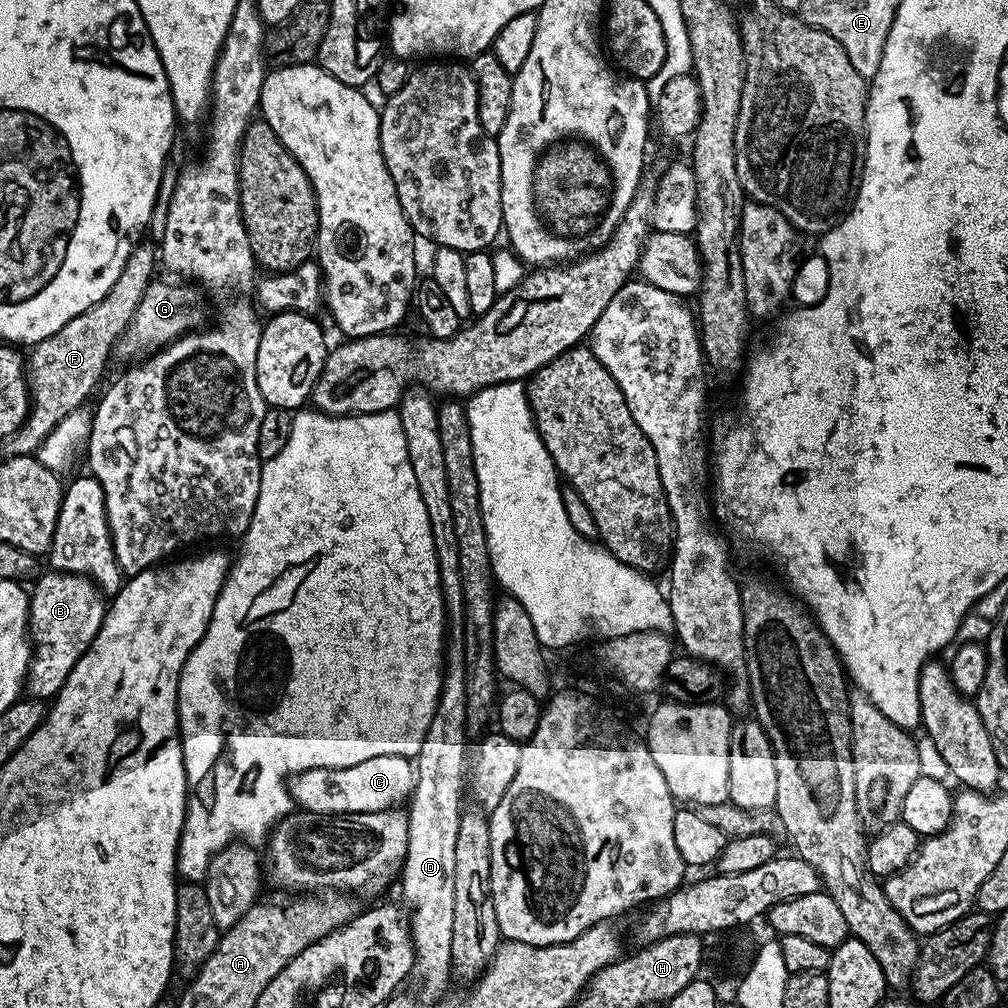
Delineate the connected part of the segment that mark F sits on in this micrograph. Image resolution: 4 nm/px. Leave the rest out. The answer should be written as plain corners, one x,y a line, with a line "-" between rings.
152,242
137,244
135,250
130,254
130,258
126,258
126,266
122,266
122,274
118,274
118,282
114,282
114,286
110,286
110,290
106,294
106,298
102,298
102,302
98,302
94,306
90,306
90,310
70,318
70,322
66,322
66,326
62,326
62,330
58,330
50,338
31,345
32,357
29,355
26,360
26,379
30,397
28,417
24,419
24,427
18,429
7,440
6,448
8,450
6,452
8,456
35,454
42,446
46,434
50,434
50,430
54,430
54,426
58,426
58,422
62,422
62,418
66,418
66,414
85,407
86,401
84,399
95,390
96,383
99,382
100,375
103,374
104,367
108,364
108,356
110,360
116,343
120,341
121,334
134,318
134,310
138,308
142,294
146,292
157,275
156,268
158,272
157,245

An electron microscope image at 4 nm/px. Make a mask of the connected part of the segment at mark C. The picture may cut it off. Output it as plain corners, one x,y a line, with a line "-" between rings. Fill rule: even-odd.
383,756
382,758
366,758
366,762
358,762
358,766
349,768
308,768
288,780
288,792
292,795
293,805
297,809
323,816
338,814
362,814
363,812
382,812
387,808
403,805
411,797
416,785
416,769
413,761
406,756

